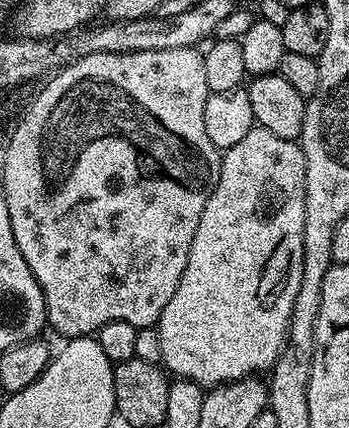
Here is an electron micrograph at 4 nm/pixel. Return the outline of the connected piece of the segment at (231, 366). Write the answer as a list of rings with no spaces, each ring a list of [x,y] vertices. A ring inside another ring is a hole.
[[[253,126],[250,134],[246,134],[246,138],[242,138],[242,142],[237,142],[234,146],[223,149],[222,159],[220,161],[220,181],[214,186],[214,190],[210,194],[210,198],[206,202],[206,210],[202,210],[202,218],[198,222],[198,230],[194,230],[194,238],[190,242],[190,258],[186,258],[186,270],[182,270],[182,282],[178,282],[178,290],[174,290],[174,298],[170,298],[170,302],[166,302],[166,310],[162,310],[160,315],[159,329],[162,338],[162,364],[165,369],[173,377],[181,380],[192,380],[195,384],[199,384],[205,390],[218,388],[222,384],[229,384],[235,380],[247,380],[255,377],[257,374],[267,373],[276,364],[276,359],[283,352],[285,344],[288,342],[288,327],[292,321],[292,311],[294,310],[294,302],[298,298],[298,288],[302,286],[302,258],[304,257],[304,223],[306,222],[306,194],[304,193],[304,152],[300,149],[299,143],[286,138],[277,138],[274,134],[270,134],[270,130],[259,126]]]

